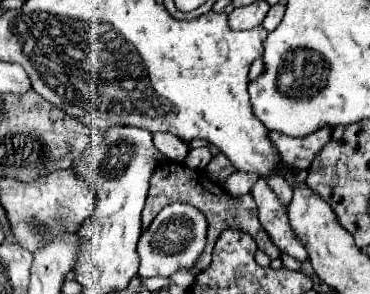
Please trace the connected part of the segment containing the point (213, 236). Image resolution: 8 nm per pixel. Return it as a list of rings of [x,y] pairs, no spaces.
[[[164,160],[162,164],[158,164],[158,168],[154,170],[154,176],[150,178],[150,192],[146,196],[146,204],[144,204],[144,210],[142,210],[142,228],[146,230],[154,216],[168,204],[174,204],[174,202],[184,202],[184,204],[192,204],[194,208],[198,208],[206,220],[208,220],[208,236],[206,236],[206,248],[202,252],[202,256],[196,260],[194,268],[198,268],[200,272],[206,270],[210,266],[210,260],[212,260],[212,248],[220,236],[220,232],[224,232],[226,228],[242,228],[242,232],[250,232],[252,238],[256,238],[256,244],[262,252],[266,252],[270,258],[278,258],[280,252],[276,248],[276,244],[270,240],[270,236],[262,230],[260,222],[258,222],[258,216],[254,210],[246,210],[244,204],[240,204],[238,198],[234,196],[228,196],[222,186],[218,184],[212,184],[208,180],[208,176],[202,172],[202,170],[192,170],[188,168],[186,164],[178,164],[178,162],[172,162],[172,160]]]

